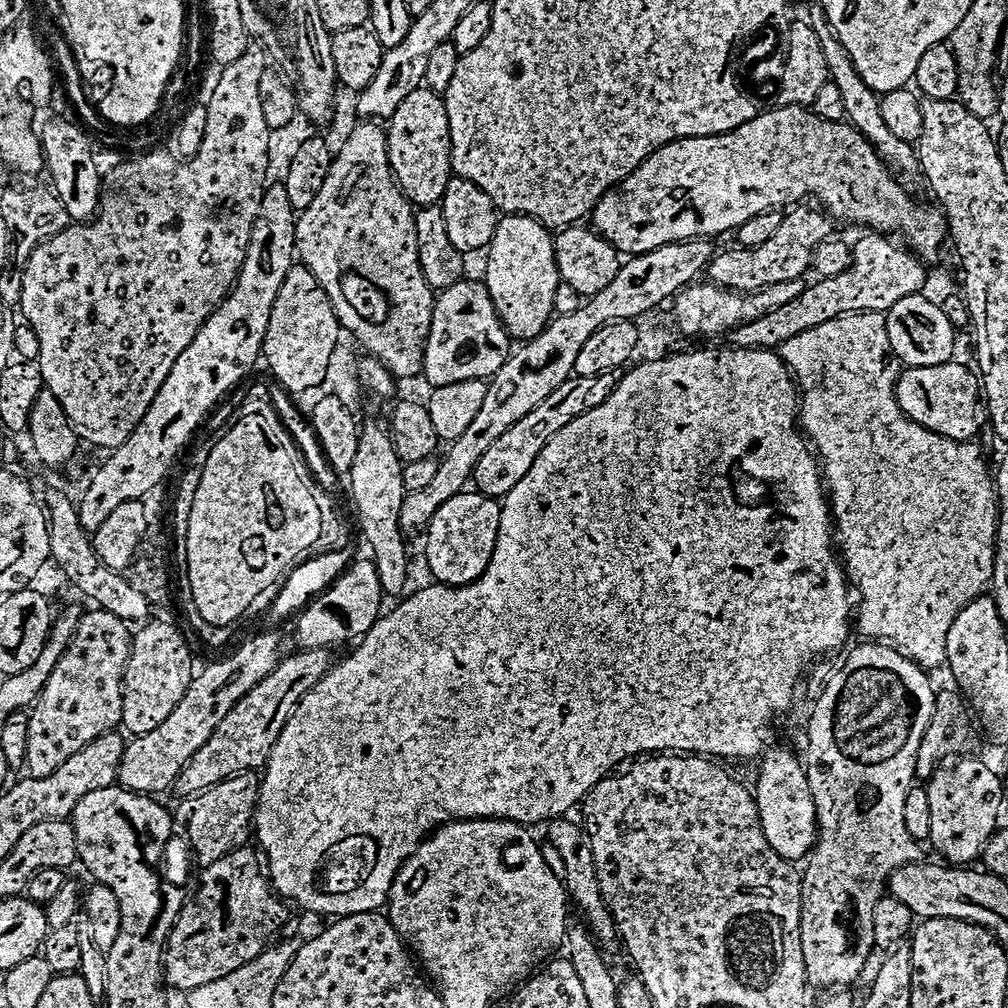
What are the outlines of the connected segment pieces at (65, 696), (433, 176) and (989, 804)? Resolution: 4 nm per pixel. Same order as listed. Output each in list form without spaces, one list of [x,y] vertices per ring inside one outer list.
[[[97,606],[92,610],[81,615],[67,651],[56,663],[40,697],[31,705],[25,763],[27,775],[34,778],[54,774],[70,754],[78,754],[82,746],[120,724],[124,709],[124,673],[132,656],[133,633],[123,618]]]
[[[427,86],[410,90],[406,98],[394,110],[387,121],[388,160],[392,163],[392,173],[404,192],[404,197],[413,205],[427,206],[439,204],[444,199],[444,191],[452,181],[452,143],[450,142],[450,122],[441,93],[433,92]]]
[[[956,758],[951,762],[945,763],[943,766],[937,767],[936,771],[932,773],[930,779],[927,781],[926,787],[928,790],[928,797],[930,798],[930,834],[928,840],[930,844],[940,851],[939,859],[947,862],[952,866],[968,866],[973,863],[972,859],[979,857],[983,853],[984,848],[988,845],[988,839],[992,837],[992,833],[996,831],[998,827],[998,821],[996,819],[1000,816],[1000,799],[1004,796],[1004,788],[1000,785],[1000,780],[996,777],[996,772],[988,764],[983,764],[980,760],[964,760],[968,758]]]

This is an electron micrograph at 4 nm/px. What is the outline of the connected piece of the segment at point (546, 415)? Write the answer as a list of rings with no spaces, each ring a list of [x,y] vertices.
[[[612,374],[569,376],[566,382],[562,382],[562,386],[558,386],[558,390],[554,390],[554,394],[550,394],[550,398],[538,402],[538,406],[534,406],[534,410],[530,410],[526,418],[518,418],[518,422],[514,422],[514,426],[510,426],[510,430],[506,430],[502,438],[494,438],[490,450],[486,450],[482,458],[478,458],[478,466],[474,473],[475,491],[493,498],[503,498],[510,490],[514,490],[514,486],[522,482],[526,470],[534,466],[534,458],[542,454],[542,446],[546,446],[546,442],[550,442],[550,438],[554,438],[554,434],[562,430],[562,426],[574,422],[574,418],[602,403],[615,388],[616,381],[617,377]]]

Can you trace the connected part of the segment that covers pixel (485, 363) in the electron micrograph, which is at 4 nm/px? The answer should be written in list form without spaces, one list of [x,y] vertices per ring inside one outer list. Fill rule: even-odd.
[[[465,279],[454,282],[454,286],[439,289],[432,305],[432,322],[428,338],[424,343],[423,379],[429,380],[432,388],[441,388],[463,380],[487,381],[506,362],[510,355],[510,337],[504,328],[490,298],[484,281],[468,281]]]

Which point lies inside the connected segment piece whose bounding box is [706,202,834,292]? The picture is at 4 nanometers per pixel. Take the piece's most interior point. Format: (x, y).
(788, 253)

